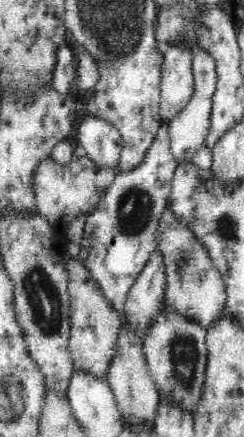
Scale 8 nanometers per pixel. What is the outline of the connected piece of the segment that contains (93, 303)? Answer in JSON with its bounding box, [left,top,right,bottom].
[66,258,121,379]

